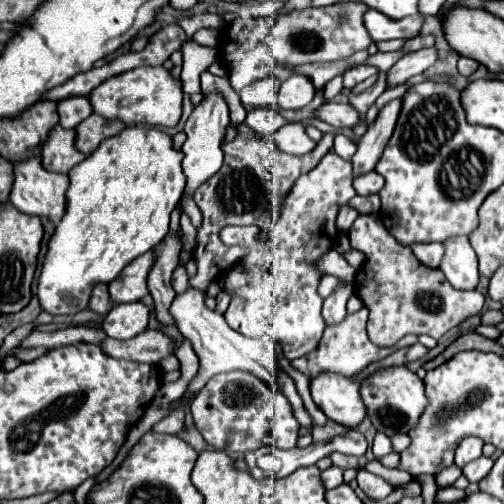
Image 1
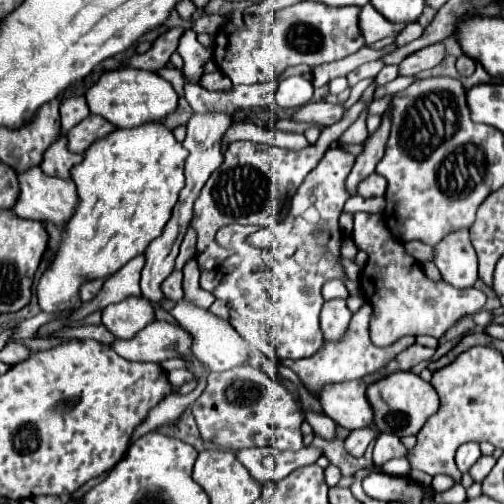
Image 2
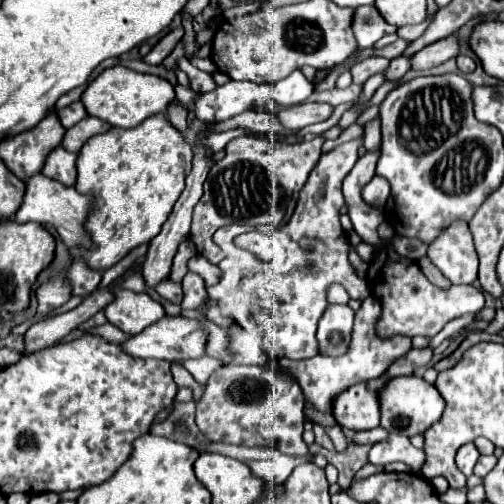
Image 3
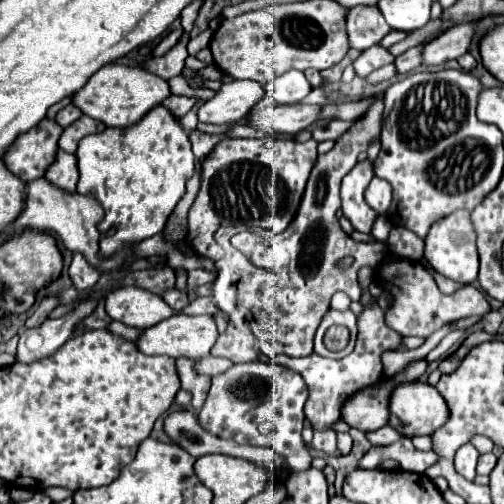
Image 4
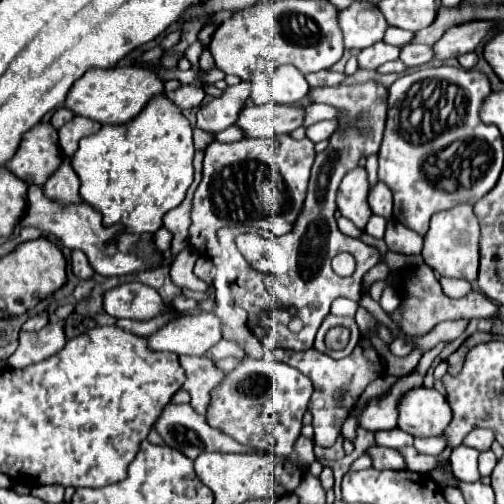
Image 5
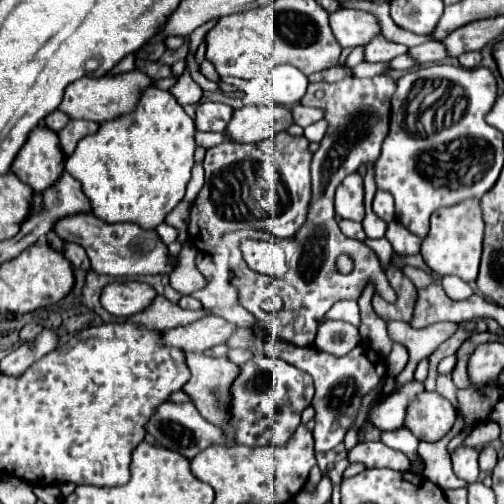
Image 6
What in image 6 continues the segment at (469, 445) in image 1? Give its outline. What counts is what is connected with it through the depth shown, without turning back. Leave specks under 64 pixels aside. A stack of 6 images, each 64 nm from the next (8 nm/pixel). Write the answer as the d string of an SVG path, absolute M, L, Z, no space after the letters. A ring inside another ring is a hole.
M460 446L452 452L452 466L454 474L466 482L476 482L478 478L478 452L468 446Z

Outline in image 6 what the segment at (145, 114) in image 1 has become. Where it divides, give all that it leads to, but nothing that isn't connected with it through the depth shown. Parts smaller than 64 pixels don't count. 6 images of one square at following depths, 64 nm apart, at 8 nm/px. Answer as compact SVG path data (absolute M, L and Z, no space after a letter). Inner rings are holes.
M134 70L134 72L126 72L120 76L102 76L102 78L80 78L76 82L72 82L62 98L60 110L64 114L68 114L70 118L80 118L80 120L92 120L92 122L104 122L104 120L112 120L124 112L130 112L136 106L136 100L140 96L140 92L150 86L152 80Z

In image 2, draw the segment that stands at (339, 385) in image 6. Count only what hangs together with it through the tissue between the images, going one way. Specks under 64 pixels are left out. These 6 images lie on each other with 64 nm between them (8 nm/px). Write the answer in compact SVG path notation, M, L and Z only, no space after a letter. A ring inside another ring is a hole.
M362 304L362 308L352 316L350 322L350 330L346 332L344 340L340 344L324 344L314 356L310 358L302 358L302 360L282 360L284 366L288 366L290 370L294 370L302 384L306 386L306 390L310 394L314 394L316 398L320 396L320 392L328 386L328 384L340 384L340 382L348 382L348 380L360 380L372 372L378 372L380 368L384 368L384 364L388 364L388 360L394 360L396 354L400 354L404 348L412 346L416 342L414 336L404 336L400 340L396 340L396 344L390 344L388 348L376 348L376 344L372 344L370 336L368 336L368 324L370 324L370 316L372 316L372 304Z

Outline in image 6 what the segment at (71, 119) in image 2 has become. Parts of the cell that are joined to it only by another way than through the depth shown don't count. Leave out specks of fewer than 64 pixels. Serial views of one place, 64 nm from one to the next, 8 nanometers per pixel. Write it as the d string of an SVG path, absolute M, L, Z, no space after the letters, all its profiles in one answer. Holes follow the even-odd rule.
M56 110L56 112L52 112L50 116L46 116L46 126L52 130L52 132L60 132L66 124L68 124L68 116L64 114L64 112L60 112L60 110Z

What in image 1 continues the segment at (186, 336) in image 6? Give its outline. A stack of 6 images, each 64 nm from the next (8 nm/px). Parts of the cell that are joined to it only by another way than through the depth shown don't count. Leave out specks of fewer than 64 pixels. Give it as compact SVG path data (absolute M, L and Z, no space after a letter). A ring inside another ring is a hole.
M150 328L132 340L106 338L100 346L112 358L146 364L158 364L162 358L170 356L178 348L176 340L168 336L164 330L150 330Z

